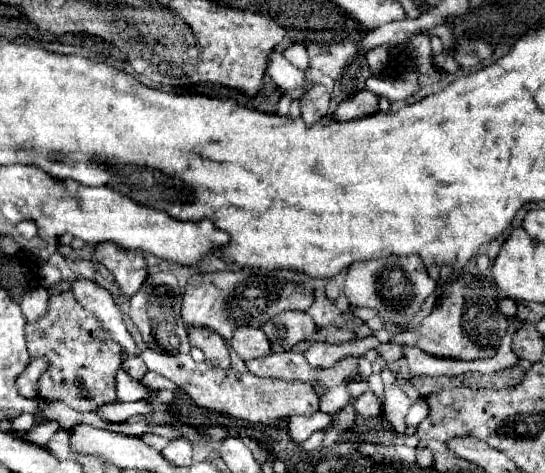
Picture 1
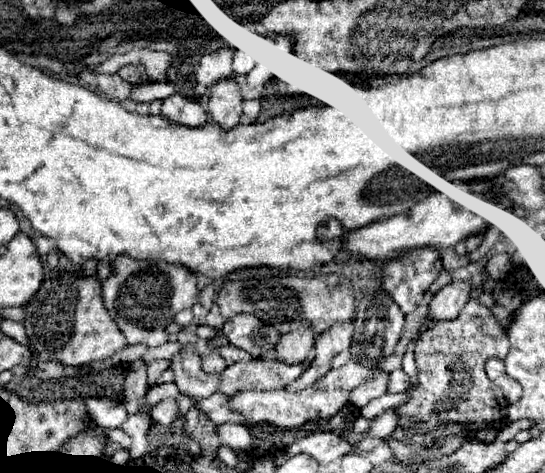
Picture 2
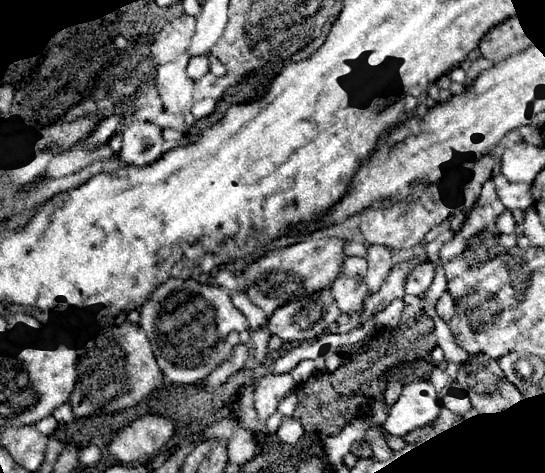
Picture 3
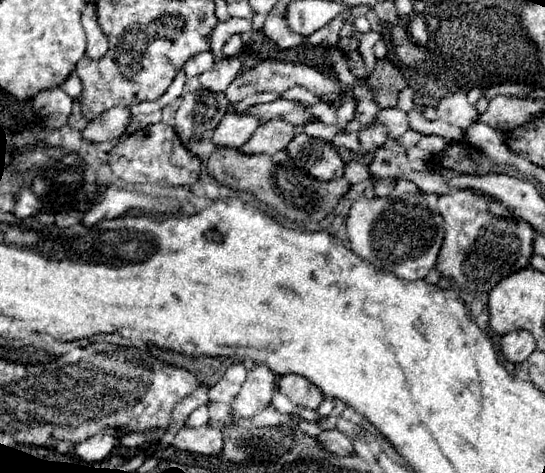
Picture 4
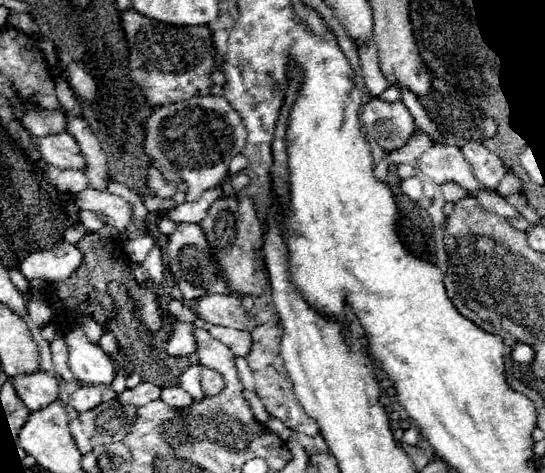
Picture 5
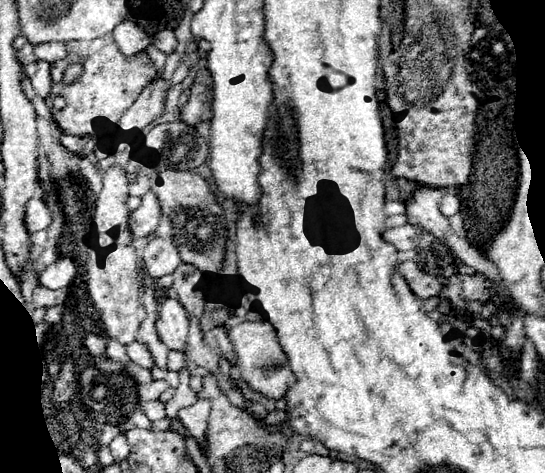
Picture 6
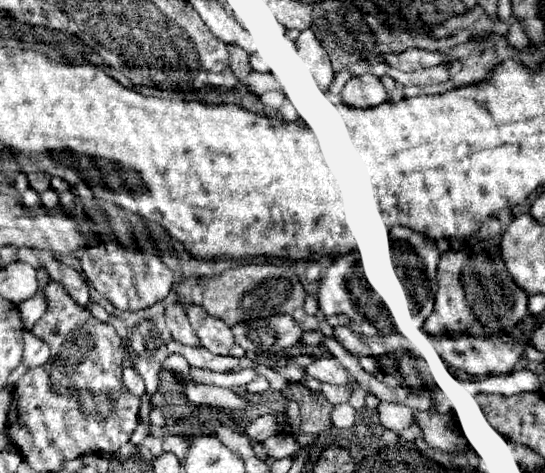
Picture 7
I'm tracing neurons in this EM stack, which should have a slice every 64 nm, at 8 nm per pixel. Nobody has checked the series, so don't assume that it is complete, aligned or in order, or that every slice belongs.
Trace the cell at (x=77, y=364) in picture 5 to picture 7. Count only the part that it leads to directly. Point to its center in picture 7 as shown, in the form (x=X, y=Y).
(x=207, y=461)

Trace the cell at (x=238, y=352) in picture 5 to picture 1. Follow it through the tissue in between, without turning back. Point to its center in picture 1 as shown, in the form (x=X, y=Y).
(x=217, y=355)

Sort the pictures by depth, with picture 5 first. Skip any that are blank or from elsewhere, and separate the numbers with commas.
5, 3, 7, 4, 2, 1, 6

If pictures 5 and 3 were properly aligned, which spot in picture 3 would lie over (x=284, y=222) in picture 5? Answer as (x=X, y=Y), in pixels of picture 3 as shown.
(x=257, y=227)

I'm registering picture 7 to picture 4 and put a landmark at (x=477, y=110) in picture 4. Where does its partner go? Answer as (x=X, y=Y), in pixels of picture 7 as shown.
(x=416, y=428)

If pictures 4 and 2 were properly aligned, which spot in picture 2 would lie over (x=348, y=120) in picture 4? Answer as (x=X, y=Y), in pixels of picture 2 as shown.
(x=234, y=381)

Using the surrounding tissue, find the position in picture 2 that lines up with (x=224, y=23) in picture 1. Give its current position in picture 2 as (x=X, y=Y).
(x=329, y=12)

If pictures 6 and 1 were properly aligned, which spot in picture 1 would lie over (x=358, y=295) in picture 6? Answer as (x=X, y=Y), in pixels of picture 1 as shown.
(x=354, y=173)

